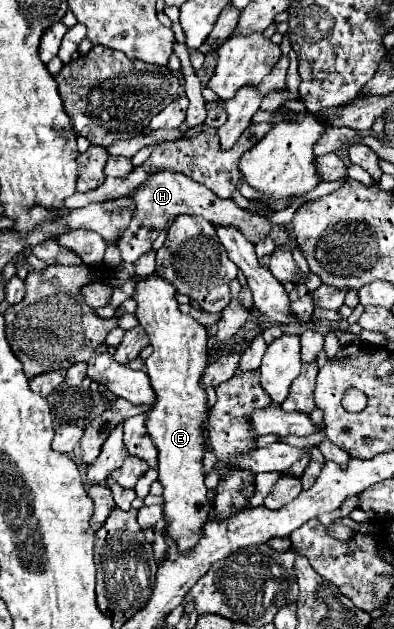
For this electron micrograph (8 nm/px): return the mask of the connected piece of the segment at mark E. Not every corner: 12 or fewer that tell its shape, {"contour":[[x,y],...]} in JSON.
{"contour":[[157,274],[137,278],[137,318],[157,404],[167,534],[191,550],[203,484],[207,330]]}

